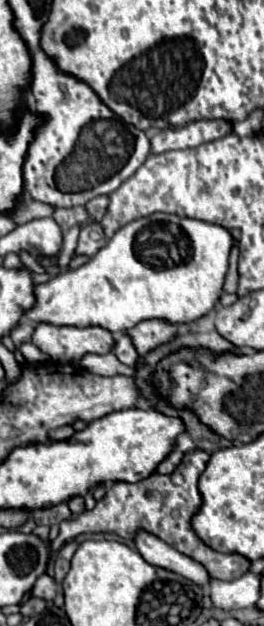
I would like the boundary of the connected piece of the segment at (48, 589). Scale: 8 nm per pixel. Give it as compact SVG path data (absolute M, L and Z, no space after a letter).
M43 574L43 578L39 578L39 582L35 582L35 586L31 588L31 594L51 602L51 600L55 598L55 594L57 594L57 590L55 590L55 580L53 580L51 576Z

